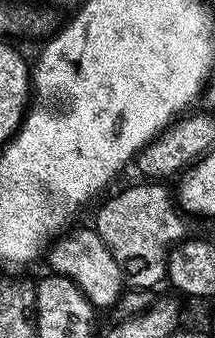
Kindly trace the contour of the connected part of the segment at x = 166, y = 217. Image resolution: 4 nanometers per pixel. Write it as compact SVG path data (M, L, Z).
M138 180L135 186L124 187L99 208L92 222L100 240L104 240L108 252L112 252L112 260L116 260L116 268L120 268L123 283L127 287L134 286L135 291L154 290L157 282L166 278L166 258L184 234L183 215L171 191L169 194L162 186L165 185L154 180Z

